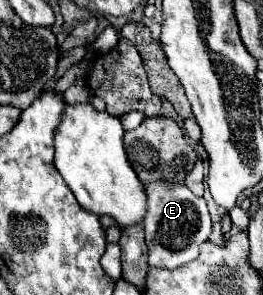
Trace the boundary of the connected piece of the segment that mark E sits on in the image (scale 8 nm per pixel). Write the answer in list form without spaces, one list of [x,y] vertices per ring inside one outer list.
[[[170,181],[148,183],[146,193],[148,213],[144,219],[144,229],[150,267],[176,269],[192,261],[200,253],[200,245],[206,243],[210,237],[210,215],[206,209],[206,201],[202,197],[196,197],[188,187]]]

